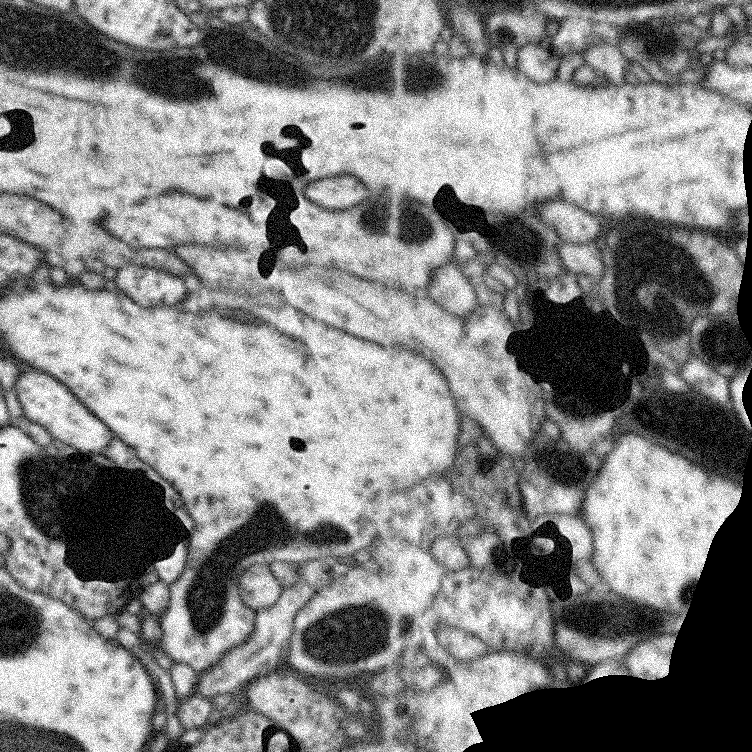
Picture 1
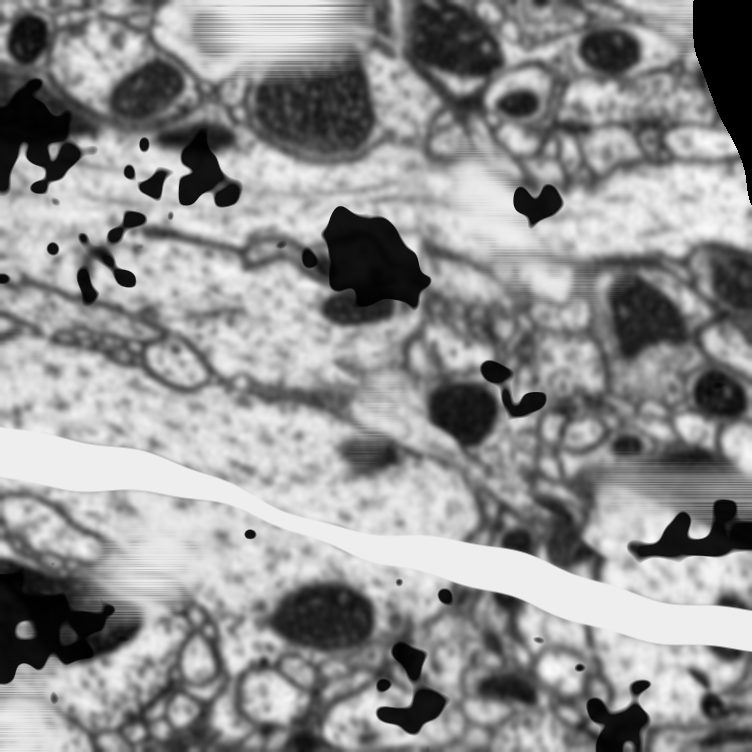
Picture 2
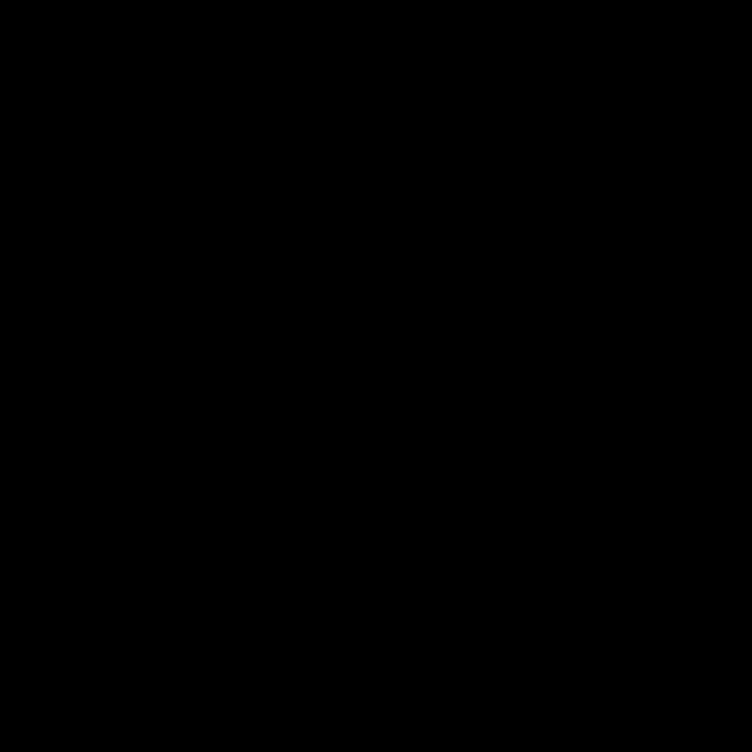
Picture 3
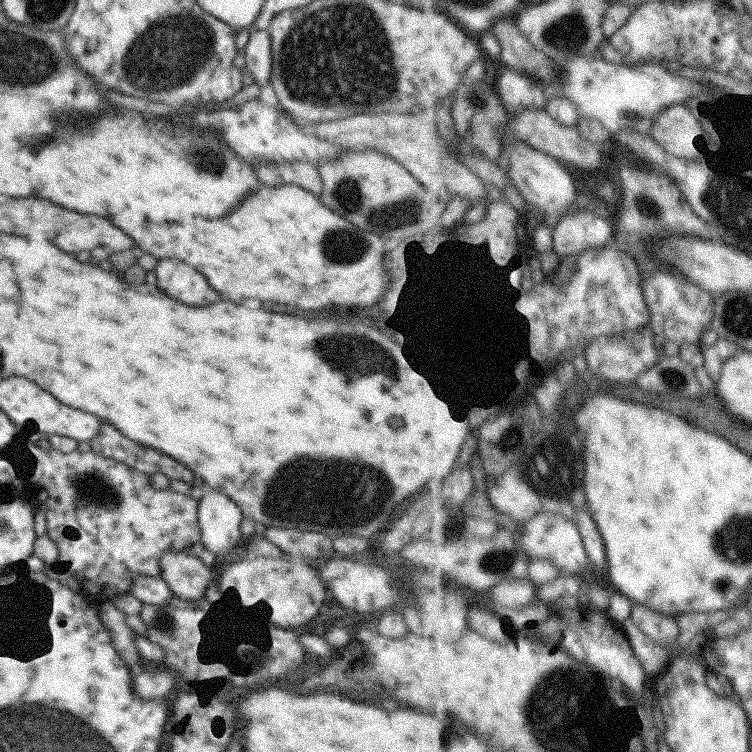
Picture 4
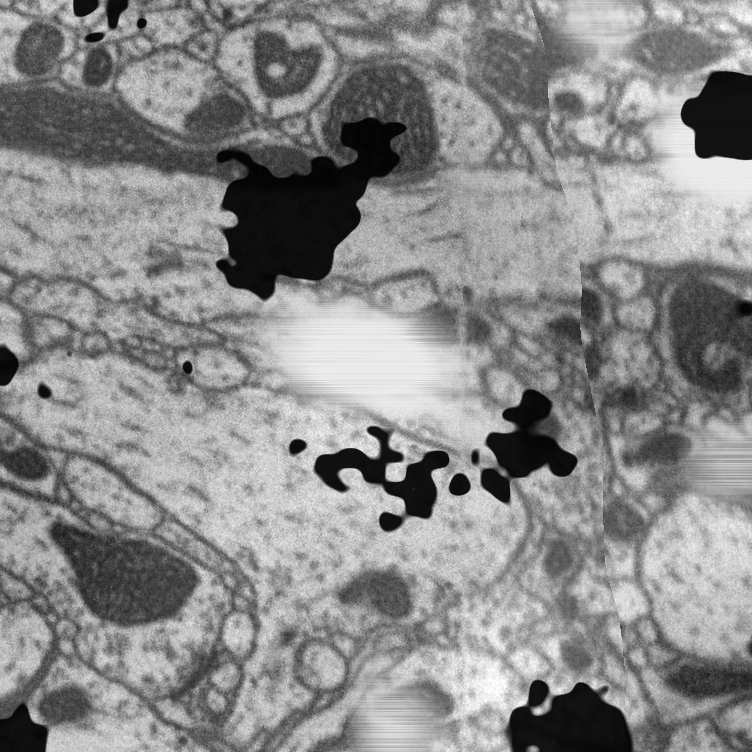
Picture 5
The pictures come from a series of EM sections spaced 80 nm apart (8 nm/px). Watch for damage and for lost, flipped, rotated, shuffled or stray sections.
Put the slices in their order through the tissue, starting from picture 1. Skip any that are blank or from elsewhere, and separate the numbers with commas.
1, 5, 2, 4

